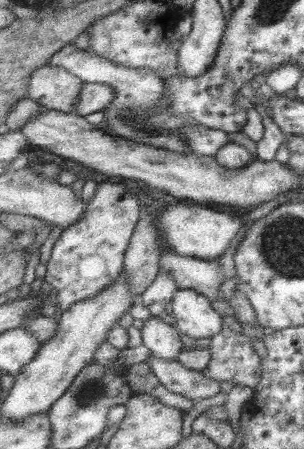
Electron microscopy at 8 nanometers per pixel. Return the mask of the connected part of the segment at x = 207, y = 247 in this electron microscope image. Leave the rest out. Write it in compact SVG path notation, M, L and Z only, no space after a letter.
M180 201L178 205L160 212L158 225L171 248L183 256L194 256L203 260L218 260L232 245L236 235L242 229L246 217L211 209L200 203Z

